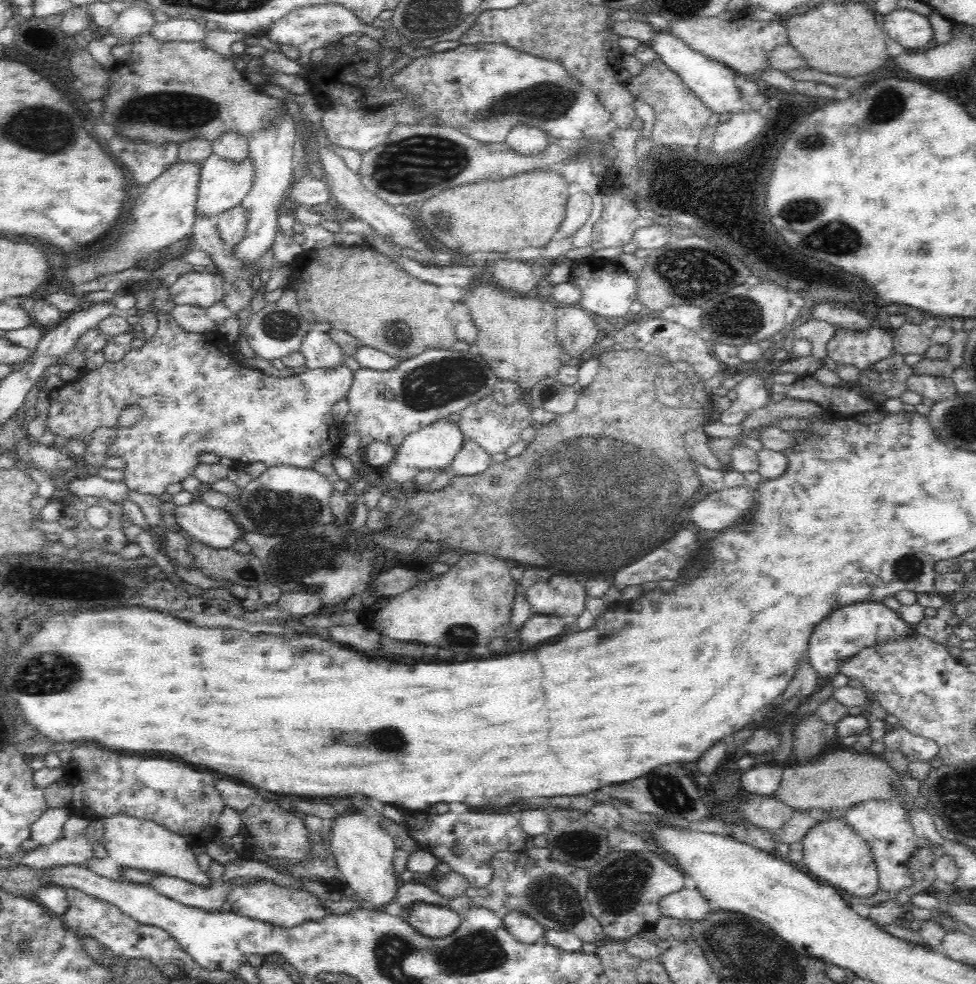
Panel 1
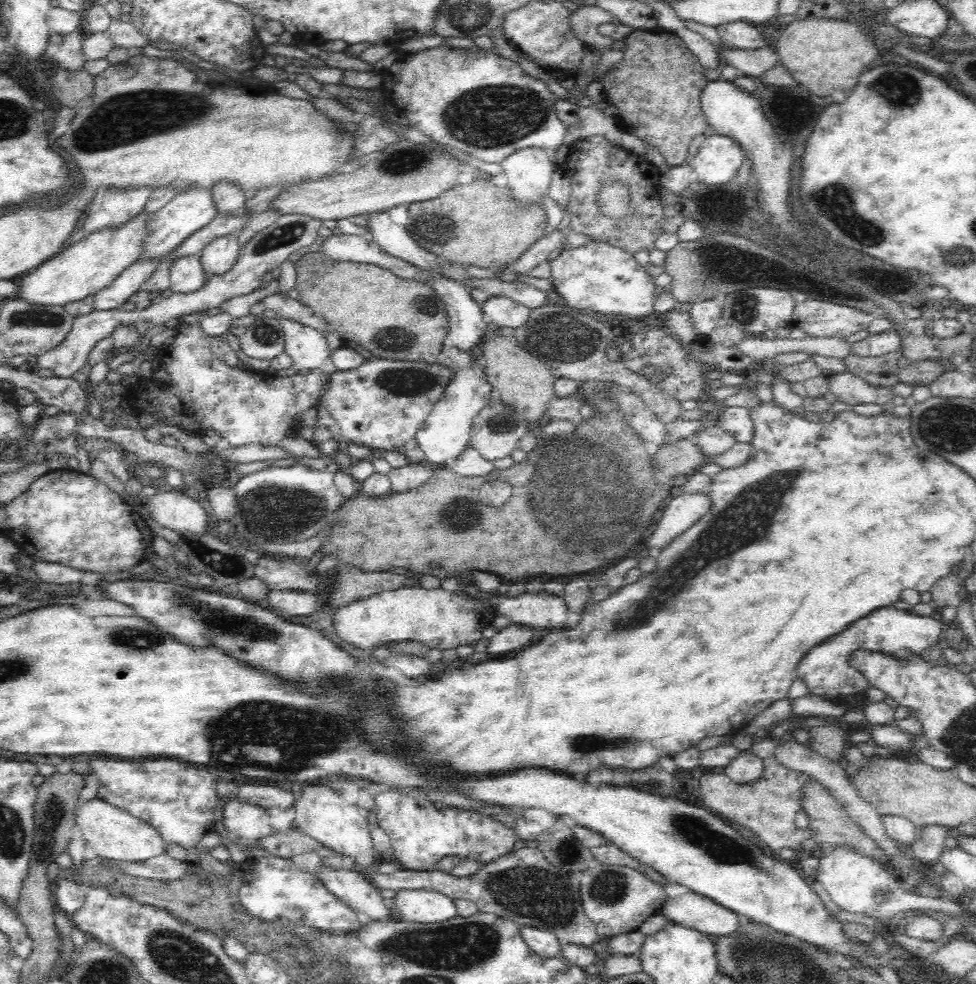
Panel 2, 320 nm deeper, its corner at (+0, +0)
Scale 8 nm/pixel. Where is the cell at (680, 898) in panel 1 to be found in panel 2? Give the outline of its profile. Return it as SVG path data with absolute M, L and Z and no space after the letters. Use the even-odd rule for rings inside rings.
M689 891L676 898L667 897L660 906L667 920L712 936L732 936L740 928L738 914L717 902Z

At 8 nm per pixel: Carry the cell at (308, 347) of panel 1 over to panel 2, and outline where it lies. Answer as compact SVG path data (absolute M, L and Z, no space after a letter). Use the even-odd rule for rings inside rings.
M279 319L279 321L280 327L282 327L282 335L284 335L285 354L288 354L292 360L294 374L298 374L302 370L316 371L328 365L331 352L327 339L320 331L294 320Z

